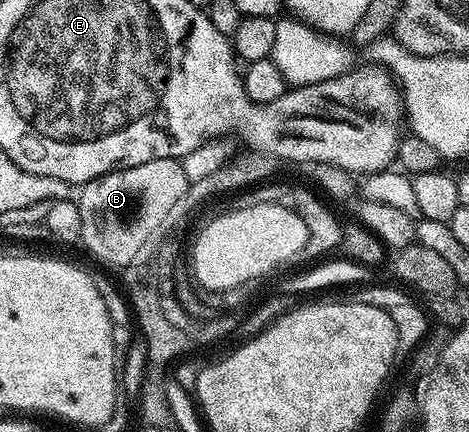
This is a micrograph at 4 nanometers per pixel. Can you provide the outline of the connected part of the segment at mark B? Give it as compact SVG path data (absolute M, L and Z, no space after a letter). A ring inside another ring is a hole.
M177 158L148 160L148 164L113 170L85 183L82 195L76 198L82 225L81 245L87 246L106 266L129 266L131 255L139 254L151 241L149 238L163 229L165 217L184 196L187 185L184 168Z

